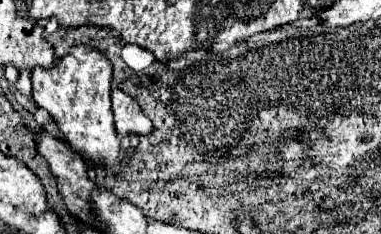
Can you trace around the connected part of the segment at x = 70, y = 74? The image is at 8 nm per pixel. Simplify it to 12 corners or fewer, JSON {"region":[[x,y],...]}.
{"region":[[76,45],[34,67],[32,97],[66,143],[112,167],[112,63]]}

